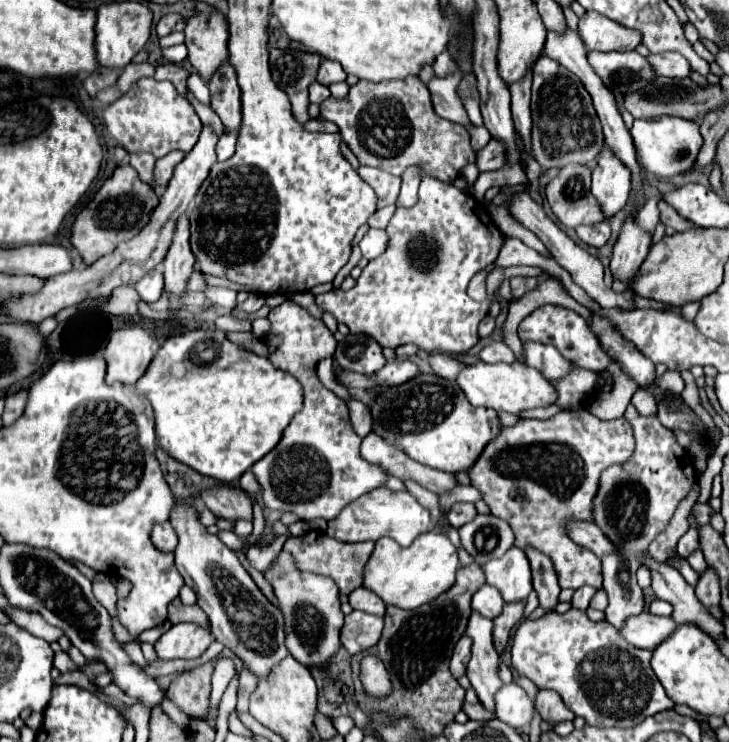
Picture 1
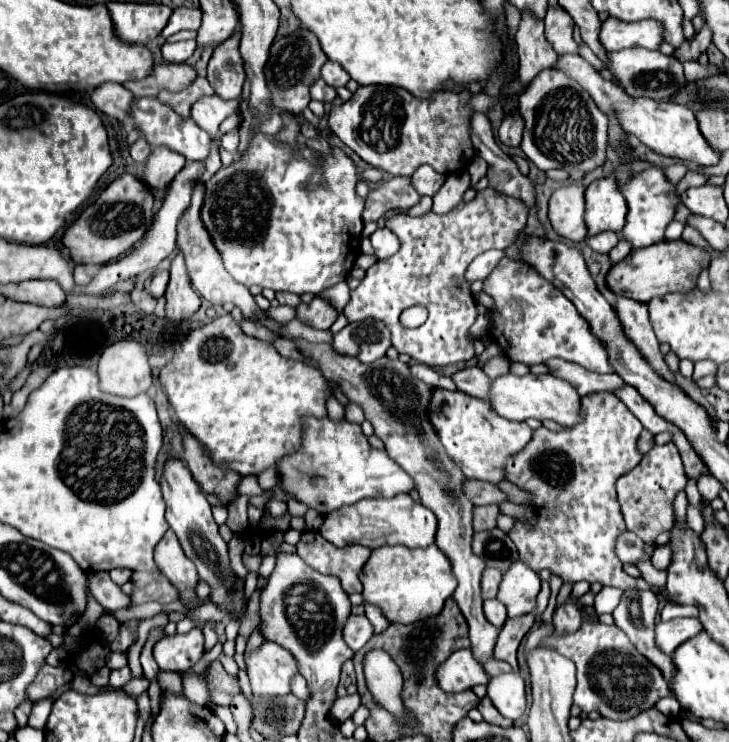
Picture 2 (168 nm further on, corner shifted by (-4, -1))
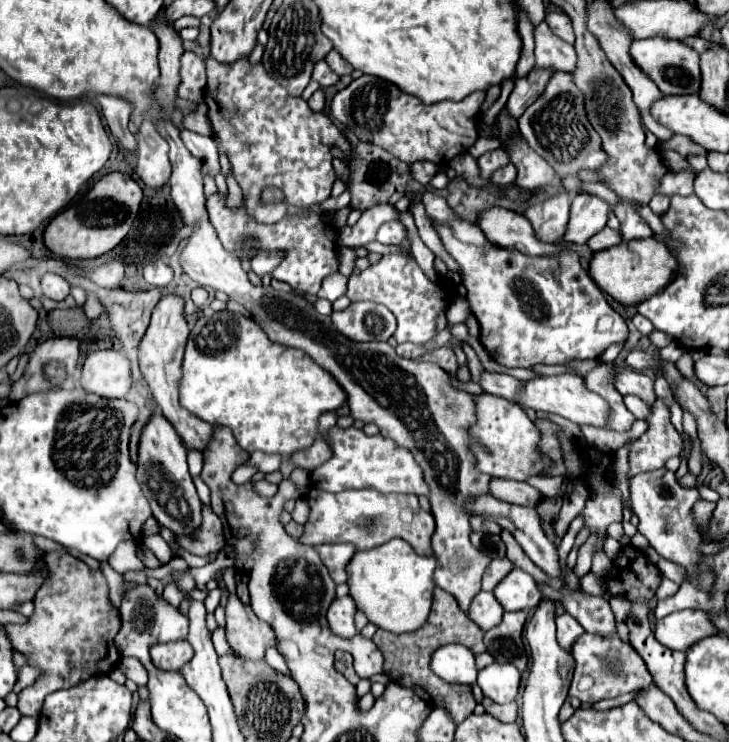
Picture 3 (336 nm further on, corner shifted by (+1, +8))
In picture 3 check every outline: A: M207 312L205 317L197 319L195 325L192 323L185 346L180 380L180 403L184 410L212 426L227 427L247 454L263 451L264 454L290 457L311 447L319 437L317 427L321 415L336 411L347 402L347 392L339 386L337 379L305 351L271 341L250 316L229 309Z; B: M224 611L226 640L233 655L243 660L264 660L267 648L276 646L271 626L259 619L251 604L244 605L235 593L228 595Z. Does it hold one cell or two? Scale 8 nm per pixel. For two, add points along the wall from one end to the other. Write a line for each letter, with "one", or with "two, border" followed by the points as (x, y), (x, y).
A: one
B: one

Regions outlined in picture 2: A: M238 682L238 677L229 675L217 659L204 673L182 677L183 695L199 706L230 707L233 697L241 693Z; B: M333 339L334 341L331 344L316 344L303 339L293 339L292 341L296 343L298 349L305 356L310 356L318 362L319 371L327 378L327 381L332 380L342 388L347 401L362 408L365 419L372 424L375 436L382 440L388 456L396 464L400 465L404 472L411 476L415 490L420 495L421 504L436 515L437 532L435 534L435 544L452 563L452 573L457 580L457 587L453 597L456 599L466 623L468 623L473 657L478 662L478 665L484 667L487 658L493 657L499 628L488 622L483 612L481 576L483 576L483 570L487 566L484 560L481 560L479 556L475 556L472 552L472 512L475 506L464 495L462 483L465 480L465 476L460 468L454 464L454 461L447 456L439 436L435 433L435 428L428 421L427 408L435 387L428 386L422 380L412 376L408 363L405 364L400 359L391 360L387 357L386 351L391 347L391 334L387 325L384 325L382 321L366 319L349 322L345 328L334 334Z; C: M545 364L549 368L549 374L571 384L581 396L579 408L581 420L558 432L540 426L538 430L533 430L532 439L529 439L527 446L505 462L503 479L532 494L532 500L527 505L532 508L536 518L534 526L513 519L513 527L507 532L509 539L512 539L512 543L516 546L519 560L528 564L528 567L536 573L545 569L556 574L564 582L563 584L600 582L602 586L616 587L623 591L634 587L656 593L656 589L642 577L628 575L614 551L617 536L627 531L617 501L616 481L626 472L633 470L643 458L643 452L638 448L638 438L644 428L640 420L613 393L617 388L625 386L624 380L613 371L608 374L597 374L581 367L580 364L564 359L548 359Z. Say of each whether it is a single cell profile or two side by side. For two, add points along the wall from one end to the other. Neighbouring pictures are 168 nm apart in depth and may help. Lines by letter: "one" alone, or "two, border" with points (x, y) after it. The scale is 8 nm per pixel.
A: two, border (204, 673), (204, 682), (211, 703)
B: two, border (331, 344), (338, 353), (350, 355), (363, 363), (371, 363), (383, 355), (386, 356)
C: two, border (612, 393), (610, 391), (597, 391), (581, 397)

